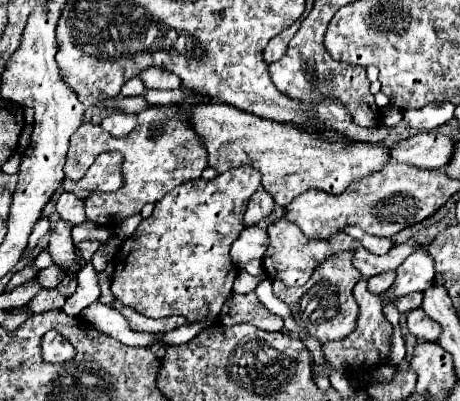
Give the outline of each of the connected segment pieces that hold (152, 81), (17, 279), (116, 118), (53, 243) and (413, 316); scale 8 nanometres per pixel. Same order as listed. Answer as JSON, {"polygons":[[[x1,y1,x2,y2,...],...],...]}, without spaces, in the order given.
{"polygons":[[[157,66,145,68,139,74,139,78,143,80,145,88,155,88,155,90,177,90,177,88,181,88,181,80,175,74,171,74,165,68,157,68]],[[33,262,29,264,29,266,25,266,25,268,21,268,21,270,17,270,15,274,13,274,13,278,9,280,9,284,5,286,5,290,9,292,9,290,13,290,13,288,17,288,17,286,21,286,21,284,25,284,25,282,29,282,31,278,35,278,37,276,37,270,33,268]],[[111,114,111,116,107,116,103,122,101,122,101,128,105,130,105,132,109,132,111,136,115,136,115,138,123,138,123,136,127,136,133,128,135,128,135,116,129,116,129,114]],[[59,220,59,230,51,234,49,240,49,254,57,266,67,270,67,274,77,272,77,258,75,258,75,244,71,240,71,224]],[[421,308,411,310,407,314,407,328,417,340,427,340,427,342,437,342,441,334,441,326,433,322]]]}

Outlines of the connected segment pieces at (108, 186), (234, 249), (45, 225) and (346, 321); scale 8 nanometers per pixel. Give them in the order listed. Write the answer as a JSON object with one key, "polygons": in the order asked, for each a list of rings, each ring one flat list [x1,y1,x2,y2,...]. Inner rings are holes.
{"polygons":[[[105,152,93,162,93,166,87,170,85,178,81,178,79,182,71,182,69,178,65,178,61,186,63,186,63,190,75,192,79,198,87,198,87,194,93,190,113,192,113,190,121,188,121,184,123,184,121,162,123,162,123,156,119,152]],[[247,226,241,230,239,238,231,246,231,260,235,266,243,266,253,258,263,258,265,248,269,244,267,232,257,226]],[[43,216,43,218,37,222,37,226,33,228,33,234,29,236,27,248,23,250,23,258,31,258,31,256,33,256,35,246,37,246,37,240,39,240,41,236,45,236,45,234,49,232,49,228,51,228,51,218,49,218,49,216]],[[341,252,337,256,327,258,319,268,315,268,309,282,305,282,301,288,289,288,283,282,275,280,273,294,289,306,293,320,297,324,301,324,309,336,313,336,321,344,325,344,329,340,341,340,355,330,359,306,353,298,353,286,359,278,361,278,361,274,357,270,353,270,351,254]]]}

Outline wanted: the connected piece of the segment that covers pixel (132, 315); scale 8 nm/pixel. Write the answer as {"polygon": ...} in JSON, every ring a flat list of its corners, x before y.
{"polygon":[[113,300,111,302,113,308,117,308,129,322,129,326,135,330,135,332,167,332,167,330,173,330,181,324,185,324,185,318,183,316,171,316,171,318,161,318,161,320,149,320,141,314,137,314,135,310,123,306,119,300]]}

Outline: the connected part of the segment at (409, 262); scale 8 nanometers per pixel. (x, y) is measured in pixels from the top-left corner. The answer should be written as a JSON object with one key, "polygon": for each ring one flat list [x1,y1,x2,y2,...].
{"polygon":[[417,246,417,250,409,254,409,258,405,258,405,262,397,268,397,278,389,288,389,298,395,300,397,296,423,292,431,286,433,276,433,258,429,258,425,246]]}

